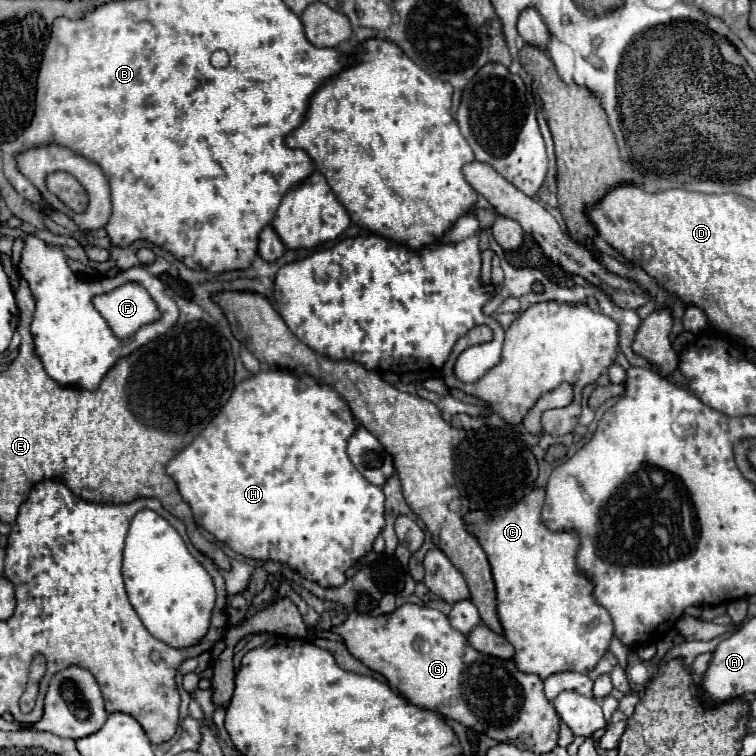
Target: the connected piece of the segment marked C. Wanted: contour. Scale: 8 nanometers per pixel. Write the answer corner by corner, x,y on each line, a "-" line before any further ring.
537,488
509,510
493,516
477,510
465,516
467,528
479,538
489,558
497,588
497,614
505,638
515,648
513,660
521,672
537,674
541,680
565,670
589,672
613,638
607,610
595,604
591,584
577,574
577,534
547,530
541,522
543,500
545,492

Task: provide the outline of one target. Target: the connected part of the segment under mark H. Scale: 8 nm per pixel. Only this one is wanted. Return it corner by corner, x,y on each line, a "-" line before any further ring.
283,370
257,372
257,374
249,376
247,380
239,382
235,386
231,398
227,400
227,404
215,416
215,420
211,420
211,424
207,424
207,428
199,436
195,436
195,440
185,450
181,450
177,456
171,458
171,462
167,464
167,474
175,480
183,500
191,506
197,526
203,526
219,542
227,544
233,552
237,552
241,556
247,556
247,558
253,558
253,560
281,562
281,564
289,566
291,570
295,570
299,576
309,578
311,582
317,582
325,588
339,588
341,584
347,582
345,572
351,566
355,566
365,554
369,554
373,550
375,538
383,532
385,496
383,496
383,490
379,486
369,484
357,472
357,468
351,464
351,460
347,456
347,442
359,426
353,412
351,412
351,408
349,408
349,404
341,396
339,396
339,400
315,400
315,392
311,392
311,384
315,384
315,388
327,388
327,392
335,392
331,386
319,384
311,376
295,376
295,374
283,372

